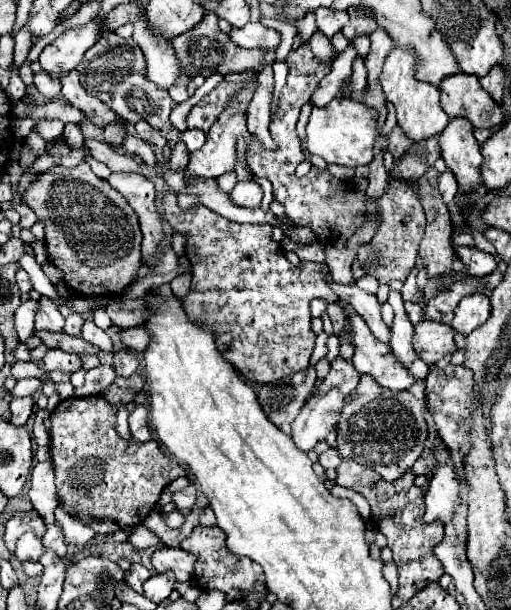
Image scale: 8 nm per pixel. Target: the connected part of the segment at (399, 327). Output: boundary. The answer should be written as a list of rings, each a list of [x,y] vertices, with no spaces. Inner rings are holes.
[[[389,293],[389,305],[395,311],[395,321],[393,321],[393,335],[391,335],[391,349],[403,361],[407,367],[417,359],[411,337],[413,337],[413,323],[409,323],[409,317],[403,307],[403,297],[401,293]]]

